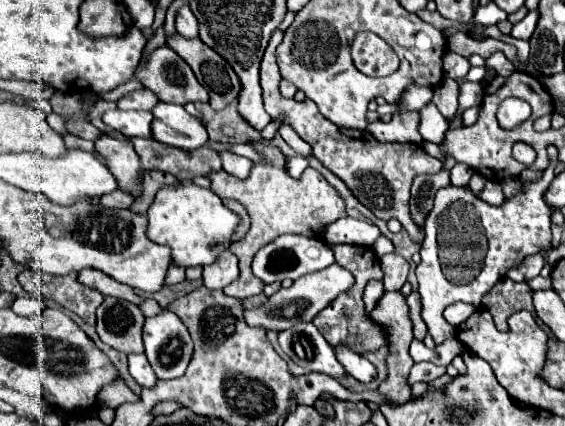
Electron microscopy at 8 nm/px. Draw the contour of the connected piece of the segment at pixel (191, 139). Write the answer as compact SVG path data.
M160 102L152 110L152 114L154 114L152 122L154 140L180 150L196 150L208 142L208 132L204 122L188 114L184 106Z

